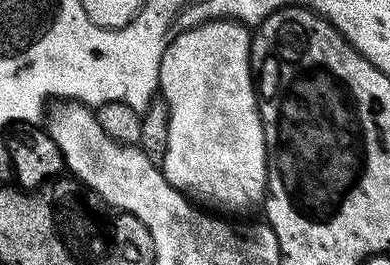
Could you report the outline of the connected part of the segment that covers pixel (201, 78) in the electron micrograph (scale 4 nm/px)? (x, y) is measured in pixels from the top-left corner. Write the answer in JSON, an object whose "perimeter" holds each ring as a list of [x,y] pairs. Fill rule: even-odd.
{"perimeter":[[[210,19],[175,36],[163,53],[159,69],[159,91],[169,107],[167,153],[159,166],[169,184],[194,203],[233,217],[240,216],[240,211],[260,208],[267,190],[265,138],[252,57],[253,41],[246,24],[232,19]]]}

